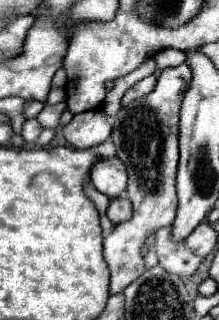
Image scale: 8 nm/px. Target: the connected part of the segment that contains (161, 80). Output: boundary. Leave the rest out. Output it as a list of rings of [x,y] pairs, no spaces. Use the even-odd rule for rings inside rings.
[[[187,64],[165,68],[157,76],[155,90],[129,106],[121,108],[113,116],[111,140],[117,148],[117,158],[127,166],[129,184],[127,198],[133,204],[133,216],[127,222],[113,226],[113,232],[103,242],[103,254],[111,270],[111,294],[123,292],[139,274],[143,274],[143,256],[141,248],[149,234],[163,226],[171,226],[177,212],[177,122],[179,122],[179,104],[183,92],[189,88],[191,70]]]

